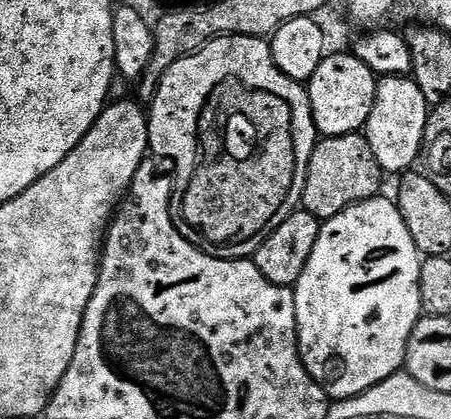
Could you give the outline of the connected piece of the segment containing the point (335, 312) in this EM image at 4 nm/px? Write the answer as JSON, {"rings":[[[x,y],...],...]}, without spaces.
{"rings":[[[380,194],[374,200],[354,204],[319,228],[311,257],[293,284],[299,331],[299,356],[307,372],[332,401],[351,400],[385,382],[407,362],[409,338],[424,315],[421,270],[424,257],[405,226],[399,205]]]}

